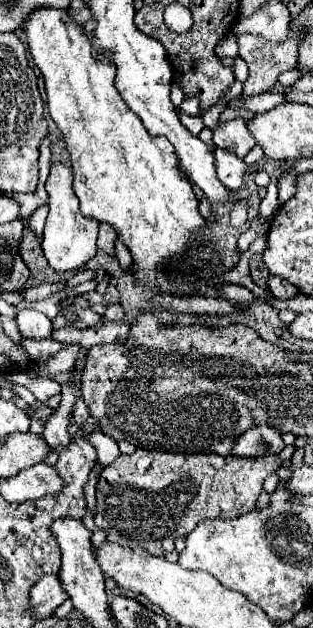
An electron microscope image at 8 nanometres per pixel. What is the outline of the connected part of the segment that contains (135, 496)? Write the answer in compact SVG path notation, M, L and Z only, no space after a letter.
M137 449L133 455L119 455L107 465L97 483L97 513L95 525L105 531L107 541L117 545L141 547L153 555L165 555L175 549L177 535L189 535L195 525L207 517L239 517L255 509L255 501L263 491L263 479L277 471L283 463L283 455L265 457L221 457L215 453L167 453Z

